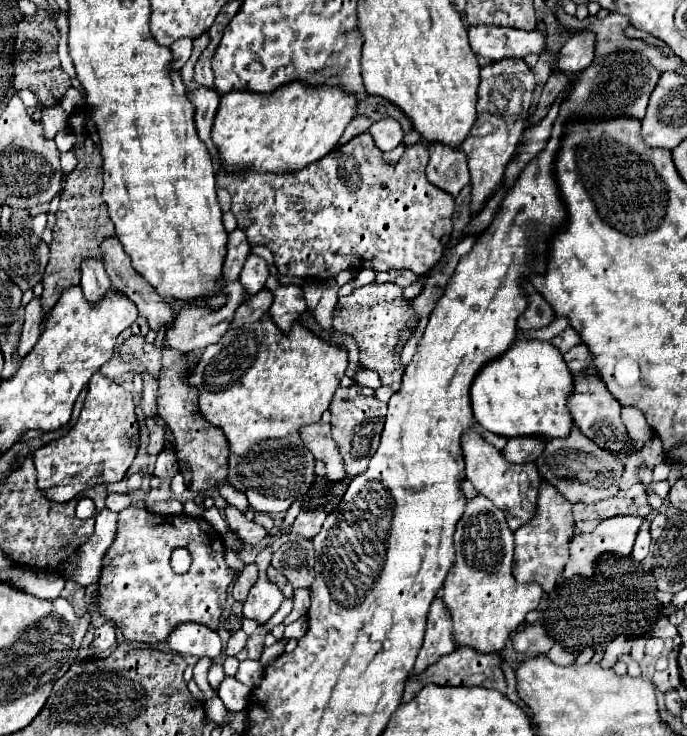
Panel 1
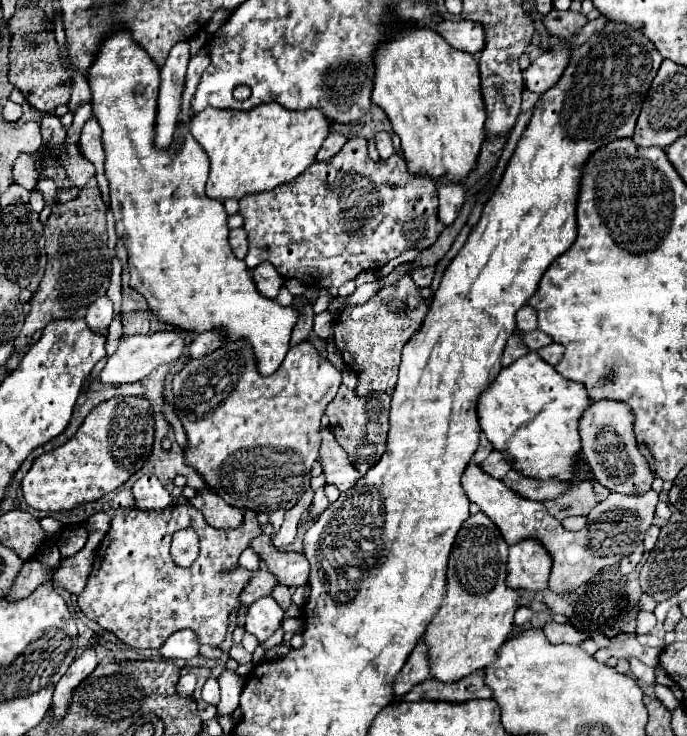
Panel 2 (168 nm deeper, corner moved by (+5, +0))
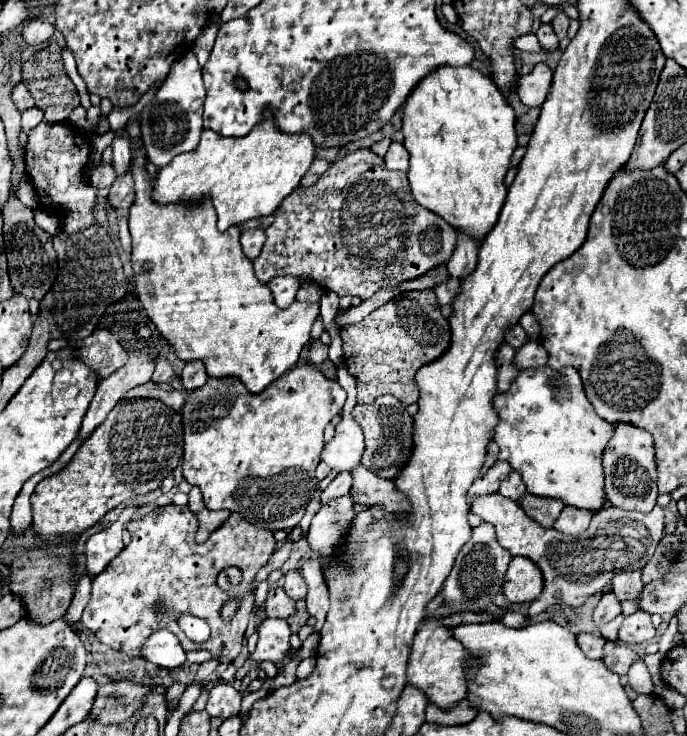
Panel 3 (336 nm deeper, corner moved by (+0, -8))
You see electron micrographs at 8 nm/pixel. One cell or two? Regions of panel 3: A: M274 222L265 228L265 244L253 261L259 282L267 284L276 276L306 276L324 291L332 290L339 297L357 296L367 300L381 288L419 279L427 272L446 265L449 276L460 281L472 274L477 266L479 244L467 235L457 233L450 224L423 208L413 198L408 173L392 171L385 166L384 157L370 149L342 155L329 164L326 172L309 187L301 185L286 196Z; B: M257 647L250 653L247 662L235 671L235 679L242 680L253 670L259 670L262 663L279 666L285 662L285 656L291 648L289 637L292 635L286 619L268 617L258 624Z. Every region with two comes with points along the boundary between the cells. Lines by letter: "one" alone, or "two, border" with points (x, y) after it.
A: two, border (458, 233), (456, 245), (446, 265)
B: one

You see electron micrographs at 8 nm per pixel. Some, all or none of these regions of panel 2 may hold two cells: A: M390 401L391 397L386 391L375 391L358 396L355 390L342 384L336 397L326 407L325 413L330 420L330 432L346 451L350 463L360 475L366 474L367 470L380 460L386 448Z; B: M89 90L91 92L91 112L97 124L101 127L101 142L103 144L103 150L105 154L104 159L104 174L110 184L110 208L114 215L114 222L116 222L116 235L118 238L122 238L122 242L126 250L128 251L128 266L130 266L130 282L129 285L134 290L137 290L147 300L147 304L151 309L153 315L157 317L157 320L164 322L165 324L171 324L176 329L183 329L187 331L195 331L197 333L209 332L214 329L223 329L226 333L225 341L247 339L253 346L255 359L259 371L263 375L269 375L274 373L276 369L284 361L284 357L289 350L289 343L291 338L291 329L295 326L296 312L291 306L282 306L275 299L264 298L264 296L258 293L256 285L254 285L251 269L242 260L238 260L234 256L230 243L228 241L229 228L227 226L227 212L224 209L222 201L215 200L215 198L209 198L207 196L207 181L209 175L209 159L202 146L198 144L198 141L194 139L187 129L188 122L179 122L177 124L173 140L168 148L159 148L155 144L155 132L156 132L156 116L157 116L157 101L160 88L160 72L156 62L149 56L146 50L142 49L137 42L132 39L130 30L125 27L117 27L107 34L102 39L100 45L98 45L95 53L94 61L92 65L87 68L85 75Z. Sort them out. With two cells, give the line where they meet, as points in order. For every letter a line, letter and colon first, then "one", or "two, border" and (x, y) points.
A: one
B: one

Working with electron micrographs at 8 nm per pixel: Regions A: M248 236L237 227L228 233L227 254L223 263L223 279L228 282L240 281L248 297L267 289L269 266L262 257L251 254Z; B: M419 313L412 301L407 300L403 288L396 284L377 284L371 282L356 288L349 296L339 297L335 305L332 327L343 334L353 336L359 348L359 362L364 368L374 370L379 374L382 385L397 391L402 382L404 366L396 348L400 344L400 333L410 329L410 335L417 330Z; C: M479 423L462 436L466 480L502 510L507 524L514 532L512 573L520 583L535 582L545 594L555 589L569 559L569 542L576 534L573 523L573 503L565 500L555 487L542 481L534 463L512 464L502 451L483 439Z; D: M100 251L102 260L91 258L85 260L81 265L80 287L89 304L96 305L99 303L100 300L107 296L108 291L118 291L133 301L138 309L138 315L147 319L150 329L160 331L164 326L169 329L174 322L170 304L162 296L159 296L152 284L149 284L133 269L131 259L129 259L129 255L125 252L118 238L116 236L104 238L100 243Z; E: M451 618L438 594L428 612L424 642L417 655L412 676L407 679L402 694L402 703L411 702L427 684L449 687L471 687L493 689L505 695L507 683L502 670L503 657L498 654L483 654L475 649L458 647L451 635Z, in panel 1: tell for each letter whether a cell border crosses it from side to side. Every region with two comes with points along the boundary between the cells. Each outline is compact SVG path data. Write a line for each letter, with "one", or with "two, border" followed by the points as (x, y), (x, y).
A: two, border (250, 253), (242, 265), (239, 274), (240, 280)
B: one
C: two, border (542, 481), (538, 488), (535, 513), (514, 533)
D: two, border (102, 260), (103, 267), (113, 289)
E: two, border (458, 647), (443, 655), (435, 663), (429, 665), (418, 674), (412, 675)

